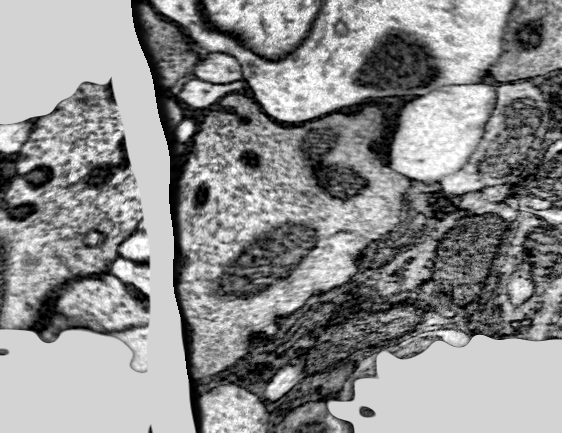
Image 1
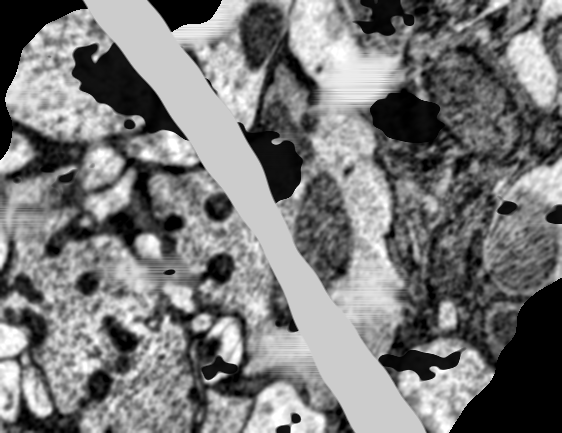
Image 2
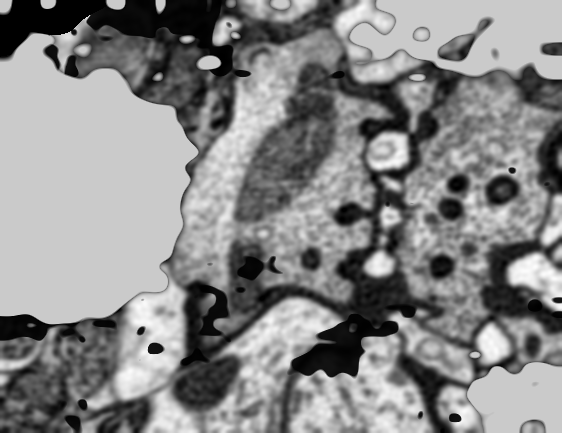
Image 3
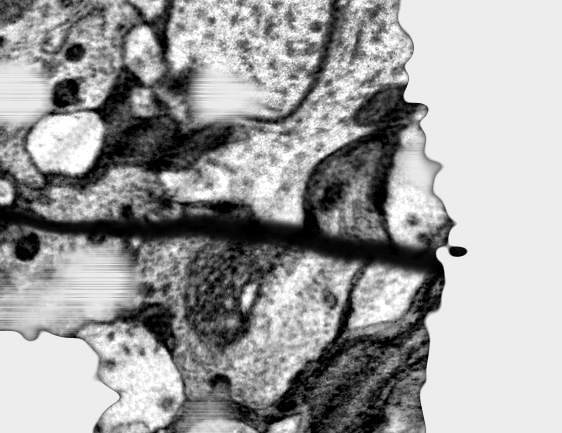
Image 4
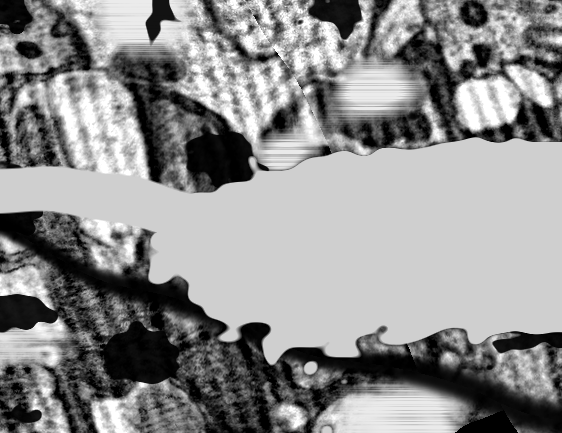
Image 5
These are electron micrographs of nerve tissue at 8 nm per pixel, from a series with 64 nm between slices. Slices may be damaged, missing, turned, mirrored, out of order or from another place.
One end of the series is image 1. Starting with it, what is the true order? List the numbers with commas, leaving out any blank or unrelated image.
1, 2, 3, 5, 4

